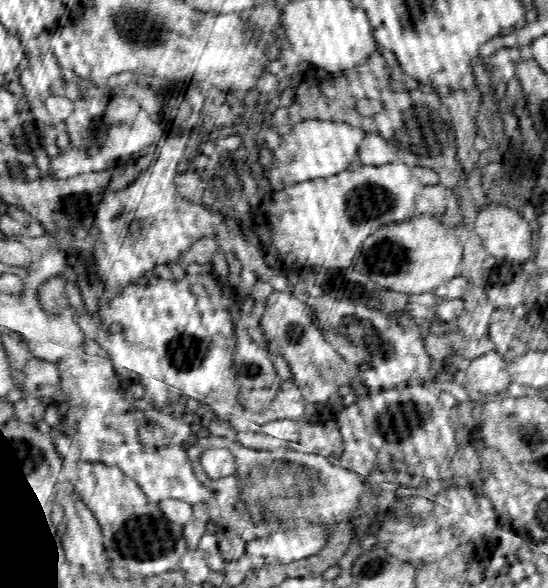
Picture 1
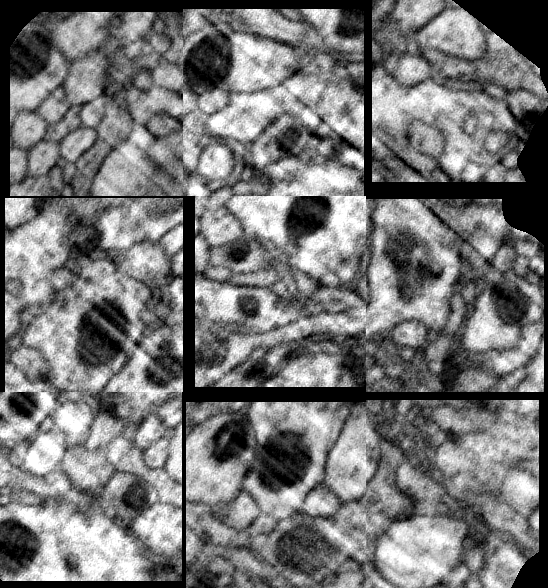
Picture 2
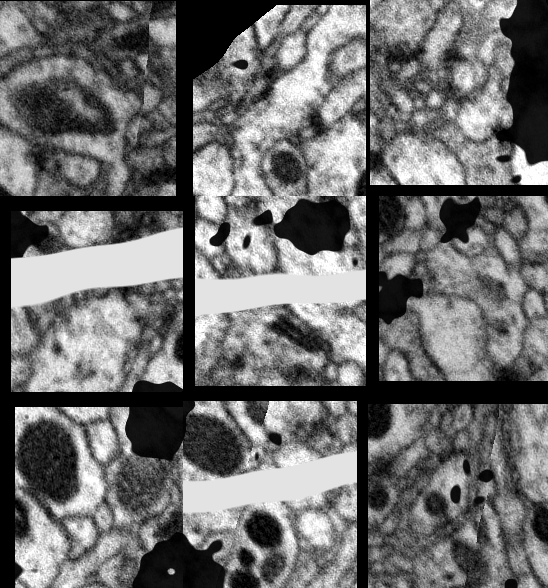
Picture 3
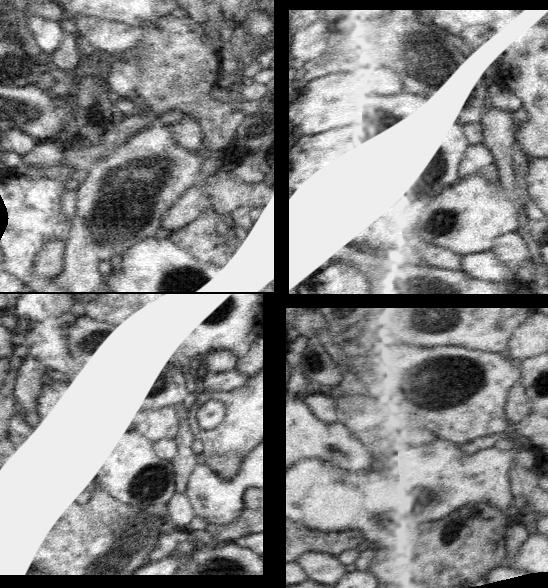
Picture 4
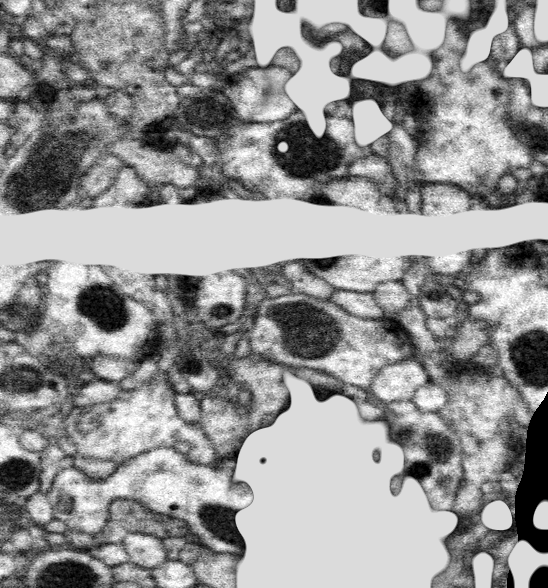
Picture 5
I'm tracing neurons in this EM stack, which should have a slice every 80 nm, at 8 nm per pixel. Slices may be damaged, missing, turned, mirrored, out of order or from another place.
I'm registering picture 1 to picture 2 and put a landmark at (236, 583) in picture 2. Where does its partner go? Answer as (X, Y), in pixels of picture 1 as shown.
(488, 156)

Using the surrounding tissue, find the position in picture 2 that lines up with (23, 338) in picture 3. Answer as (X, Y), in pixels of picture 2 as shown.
(84, 489)

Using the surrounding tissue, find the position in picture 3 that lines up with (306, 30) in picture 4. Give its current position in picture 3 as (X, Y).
(485, 108)

